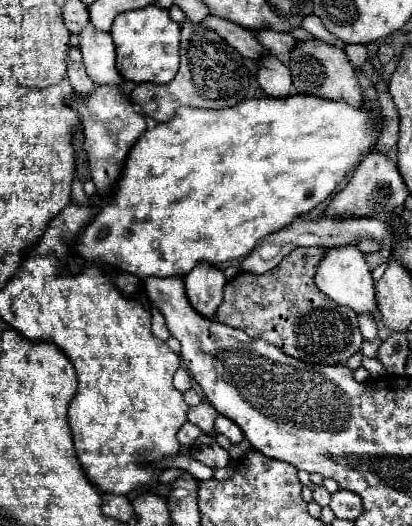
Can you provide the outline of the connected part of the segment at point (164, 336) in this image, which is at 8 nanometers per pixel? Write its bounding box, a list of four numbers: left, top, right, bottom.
[152,310,170,340]

